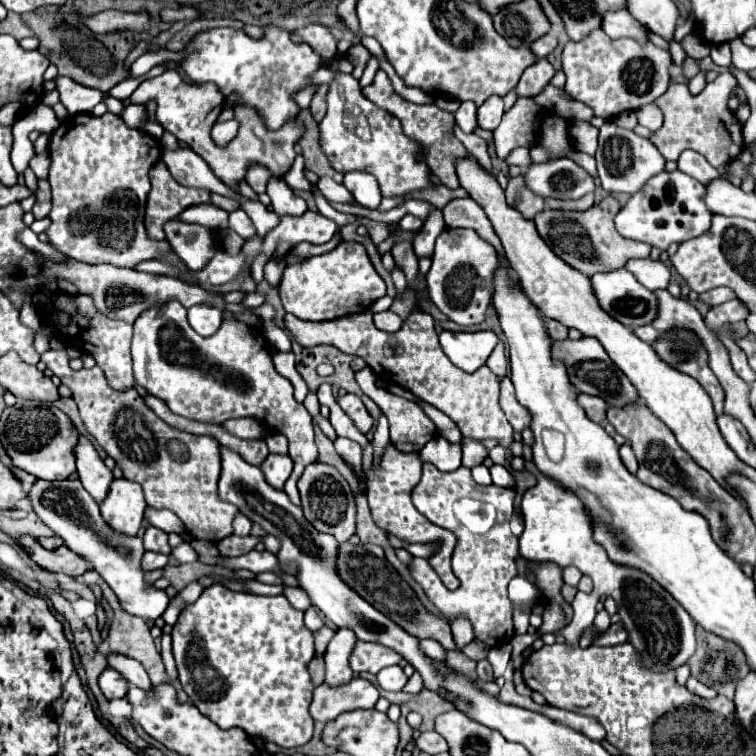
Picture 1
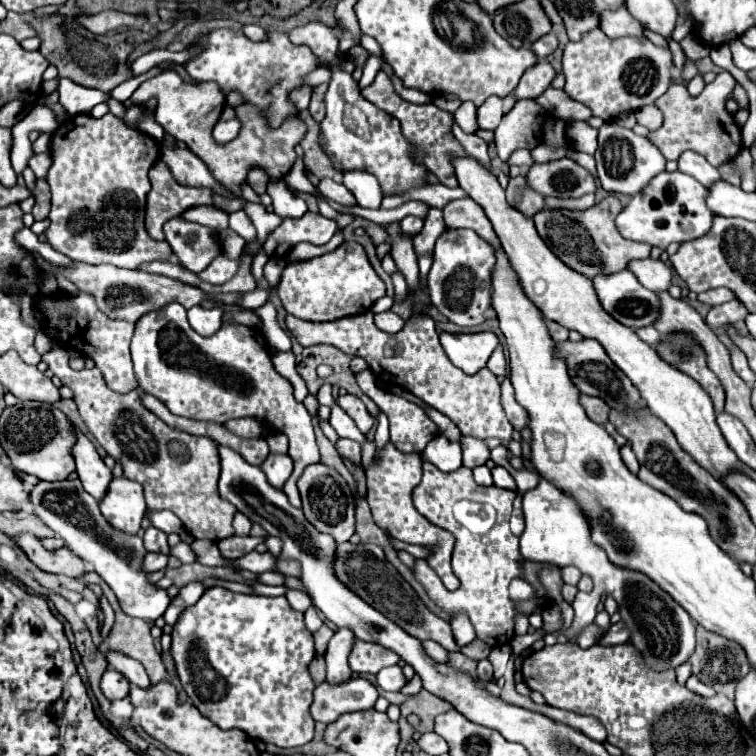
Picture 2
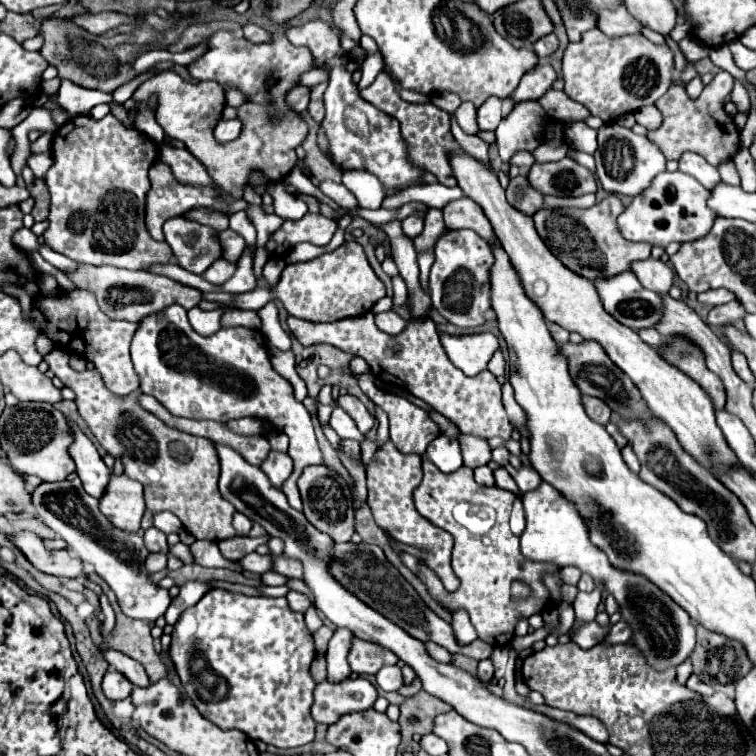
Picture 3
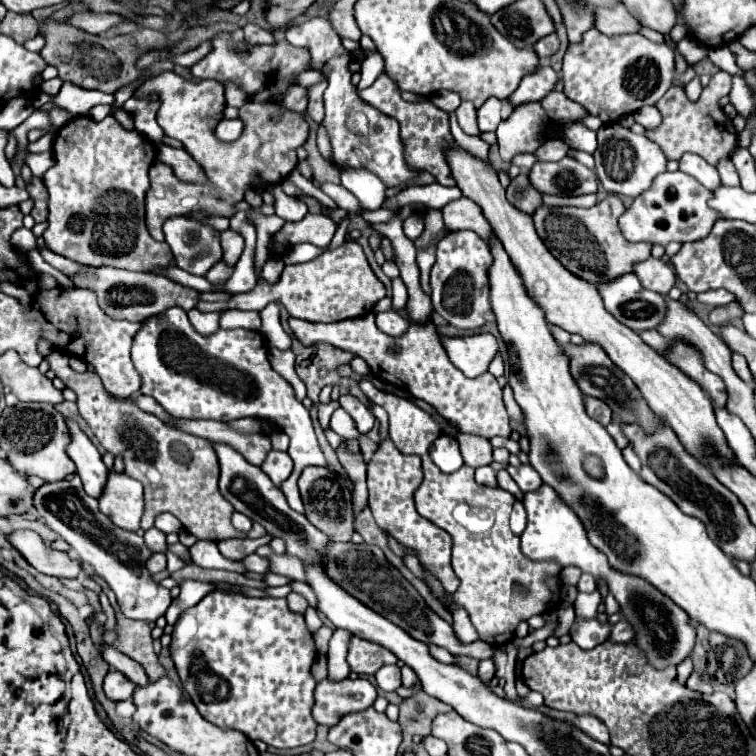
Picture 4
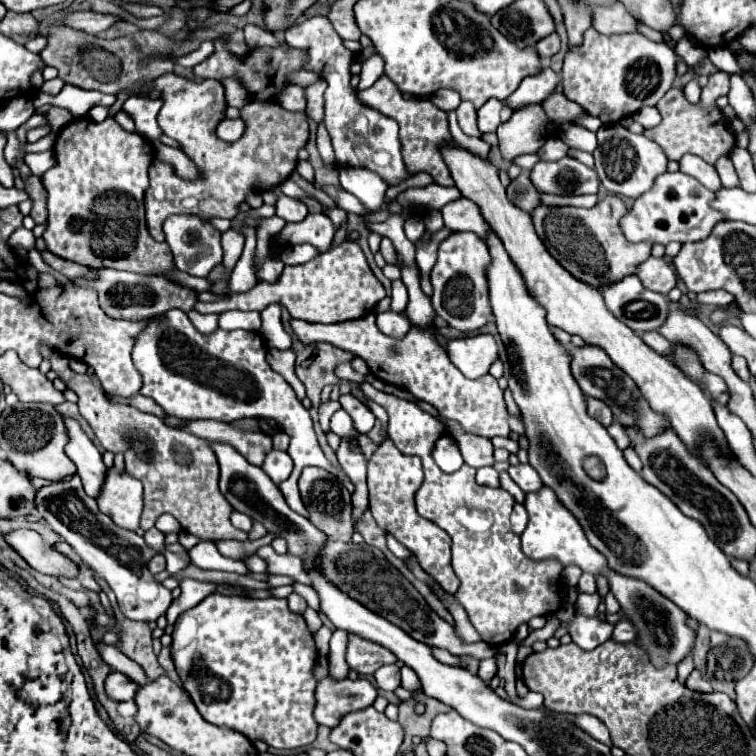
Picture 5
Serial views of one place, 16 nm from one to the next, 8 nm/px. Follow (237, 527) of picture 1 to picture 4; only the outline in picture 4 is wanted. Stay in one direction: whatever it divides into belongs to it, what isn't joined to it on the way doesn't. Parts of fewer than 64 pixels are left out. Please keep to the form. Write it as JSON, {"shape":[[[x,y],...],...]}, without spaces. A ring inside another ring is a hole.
{"shape":[[[234,512],[234,516],[232,516],[232,526],[234,526],[238,532],[248,534],[250,528],[252,528],[252,520],[250,520],[248,516],[240,514],[240,512]]]}

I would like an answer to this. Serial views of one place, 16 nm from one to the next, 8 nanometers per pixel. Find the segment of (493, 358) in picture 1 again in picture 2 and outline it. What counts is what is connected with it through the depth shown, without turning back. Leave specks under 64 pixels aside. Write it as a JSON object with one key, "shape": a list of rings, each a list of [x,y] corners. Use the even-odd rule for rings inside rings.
{"shape":[[[499,344],[494,350],[493,354],[487,362],[487,367],[494,375],[497,376],[498,381],[502,383],[505,378],[503,376],[506,375],[505,371],[507,367],[507,361],[505,359],[503,347],[501,344]]]}

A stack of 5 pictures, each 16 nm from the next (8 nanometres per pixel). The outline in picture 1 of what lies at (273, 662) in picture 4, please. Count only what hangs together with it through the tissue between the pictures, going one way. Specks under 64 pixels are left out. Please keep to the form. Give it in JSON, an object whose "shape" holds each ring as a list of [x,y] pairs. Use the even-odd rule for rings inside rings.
{"shape":[[[222,584],[204,588],[196,602],[184,606],[172,632],[180,684],[192,704],[220,728],[238,726],[250,736],[260,734],[266,742],[276,742],[282,748],[306,744],[314,728],[314,720],[308,712],[314,686],[306,668],[314,658],[314,634],[304,626],[302,618],[304,612],[296,610],[282,594],[258,596],[234,592]]]}

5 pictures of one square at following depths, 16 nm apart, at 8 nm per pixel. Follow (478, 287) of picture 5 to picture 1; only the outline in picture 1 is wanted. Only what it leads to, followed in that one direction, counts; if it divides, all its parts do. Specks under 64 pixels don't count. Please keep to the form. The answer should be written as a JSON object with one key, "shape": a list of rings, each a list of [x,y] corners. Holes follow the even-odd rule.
{"shape":[[[444,228],[436,238],[432,268],[426,274],[428,294],[432,302],[454,322],[462,326],[480,324],[486,318],[494,290],[494,274],[498,268],[498,252],[482,240],[472,228]]]}

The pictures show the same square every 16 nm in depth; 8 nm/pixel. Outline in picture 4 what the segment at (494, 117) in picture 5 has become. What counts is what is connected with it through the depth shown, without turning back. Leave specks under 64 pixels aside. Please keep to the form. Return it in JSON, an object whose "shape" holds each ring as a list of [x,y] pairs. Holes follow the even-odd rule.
{"shape":[[[492,98],[492,100],[486,100],[484,106],[480,106],[478,110],[478,128],[482,132],[494,132],[502,120],[500,116],[500,108],[502,108],[502,100],[498,98]]]}

